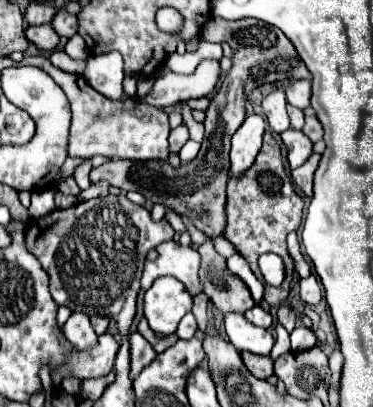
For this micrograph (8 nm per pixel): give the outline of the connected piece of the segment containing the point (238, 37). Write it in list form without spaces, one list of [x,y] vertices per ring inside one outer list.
[[[210,18],[202,28],[199,42],[221,40],[228,42],[232,48],[232,68],[226,74],[226,82],[222,84],[220,92],[214,96],[212,104],[206,110],[206,134],[198,156],[190,162],[180,166],[180,170],[170,168],[166,160],[150,160],[150,162],[134,162],[134,160],[110,160],[90,172],[92,182],[106,180],[110,186],[120,190],[136,190],[146,200],[154,204],[162,204],[166,208],[176,210],[182,216],[188,216],[192,224],[206,234],[208,240],[214,240],[222,234],[226,226],[226,180],[228,180],[228,152],[230,152],[230,136],[238,130],[244,122],[244,94],[254,90],[264,82],[276,80],[298,80],[310,78],[310,72],[298,58],[290,40],[274,26],[268,26],[260,20],[246,18],[246,20],[222,20]]]

